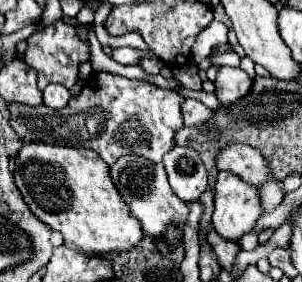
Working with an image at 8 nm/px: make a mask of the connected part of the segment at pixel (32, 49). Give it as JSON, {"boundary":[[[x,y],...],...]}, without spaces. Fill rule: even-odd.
{"boundary":[[[58,20],[42,30],[36,31],[26,40],[28,48],[24,52],[24,60],[28,66],[32,66],[38,74],[38,88],[44,90],[48,84],[58,82],[66,88],[72,88],[78,80],[78,66],[90,58],[90,46],[86,40],[82,40],[74,26],[66,24],[64,20]]]}

